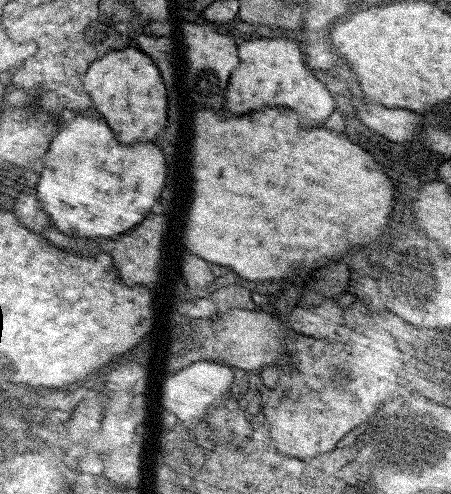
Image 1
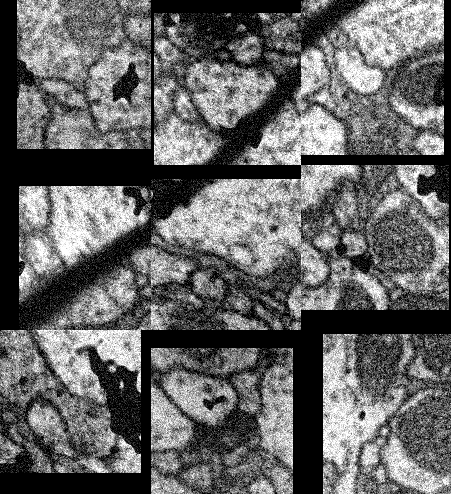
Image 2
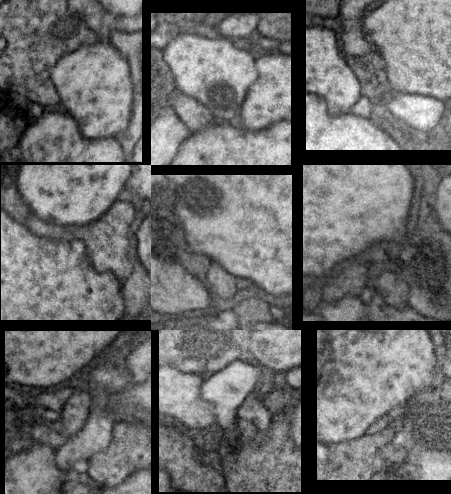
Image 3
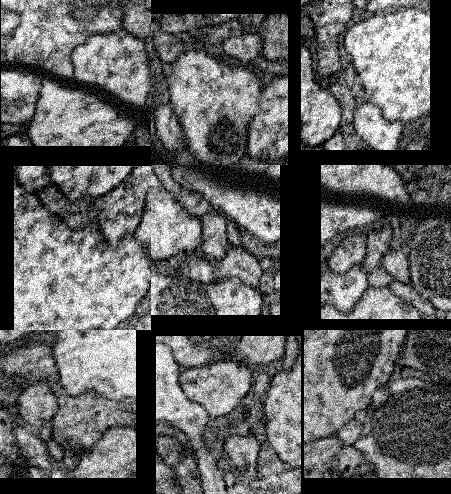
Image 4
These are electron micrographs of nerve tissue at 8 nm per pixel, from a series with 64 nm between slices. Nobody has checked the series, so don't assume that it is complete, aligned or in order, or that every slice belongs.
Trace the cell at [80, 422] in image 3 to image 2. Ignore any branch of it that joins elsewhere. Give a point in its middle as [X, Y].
[50, 430]

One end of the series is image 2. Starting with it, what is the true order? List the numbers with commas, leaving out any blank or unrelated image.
2, 4, 1, 3

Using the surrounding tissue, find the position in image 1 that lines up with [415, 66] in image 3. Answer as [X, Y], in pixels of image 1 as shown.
[391, 80]

